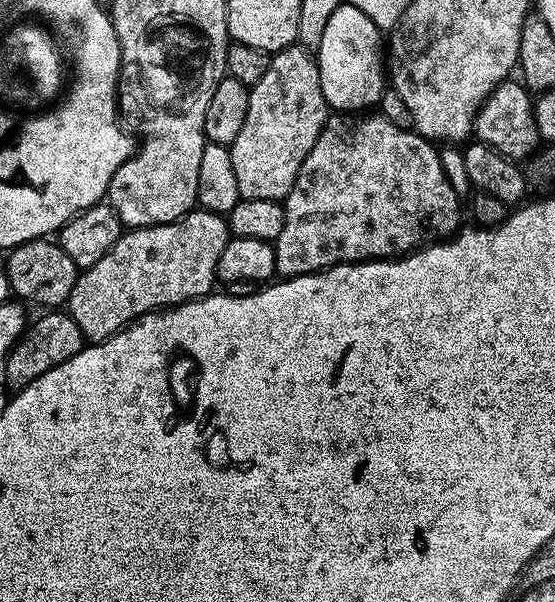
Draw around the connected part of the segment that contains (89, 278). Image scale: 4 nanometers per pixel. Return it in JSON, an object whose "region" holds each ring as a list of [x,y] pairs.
{"region":[[[192,210],[181,219],[168,224],[124,231],[109,254],[101,258],[101,262],[93,262],[93,266],[78,273],[76,284],[65,303],[66,311],[83,331],[84,341],[98,342],[108,340],[115,332],[126,328],[131,321],[138,320],[147,312],[166,310],[190,300],[199,300],[208,295],[214,289],[211,287],[217,284],[217,258],[221,258],[221,250],[225,250],[228,239],[226,219],[220,213],[202,210]]]}

